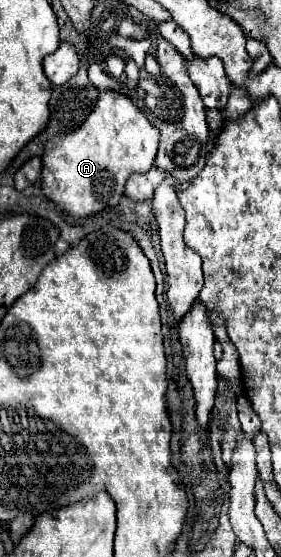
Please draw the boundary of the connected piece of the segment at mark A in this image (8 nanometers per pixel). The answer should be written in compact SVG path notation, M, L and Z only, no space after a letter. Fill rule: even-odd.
M115 91L101 93L91 115L79 129L47 141L41 191L71 217L87 217L105 207L115 207L129 175L145 173L153 167L157 147L159 131L151 127L143 111L139 111L129 97Z

